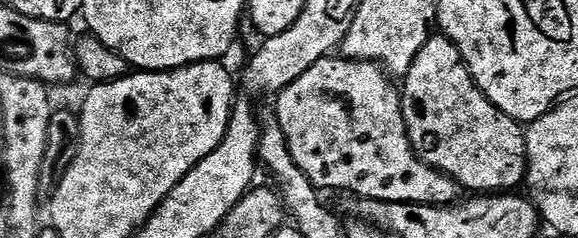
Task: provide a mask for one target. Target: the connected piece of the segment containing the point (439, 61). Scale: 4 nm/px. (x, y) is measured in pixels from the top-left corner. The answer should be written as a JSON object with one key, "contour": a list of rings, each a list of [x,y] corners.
{"contour":[[[443,35],[429,36],[422,51],[418,51],[410,71],[402,79],[402,100],[404,122],[412,150],[430,167],[445,173],[447,177],[453,177],[461,190],[476,195],[495,195],[519,190],[516,188],[525,184],[528,171],[525,126],[510,119],[510,115],[490,103],[488,96],[476,85],[458,47],[450,38]]]}

